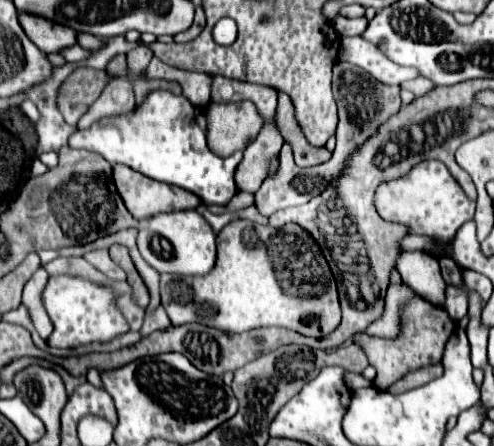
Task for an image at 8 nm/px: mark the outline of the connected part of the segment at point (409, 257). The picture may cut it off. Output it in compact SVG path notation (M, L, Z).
M401 252L395 266L403 278L403 284L413 288L431 304L443 306L445 280L441 278L439 262L435 262L433 256L423 252Z

